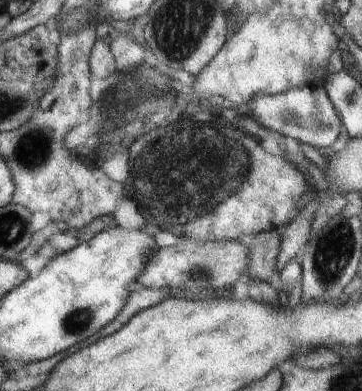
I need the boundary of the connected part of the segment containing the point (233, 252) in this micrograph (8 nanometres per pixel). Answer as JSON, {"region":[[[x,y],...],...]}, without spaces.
{"region":[[[239,240],[228,241],[229,253],[225,249],[215,249],[213,245],[199,247],[195,251],[181,251],[173,257],[173,261],[151,260],[146,265],[146,270],[138,277],[137,286],[143,288],[171,288],[189,289],[191,292],[200,292],[203,289],[223,291],[231,289],[237,280],[248,271],[249,248]]]}

